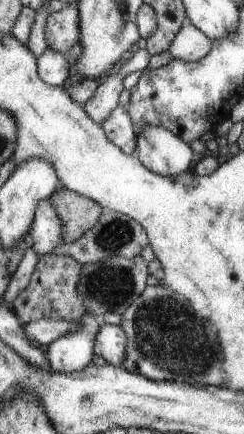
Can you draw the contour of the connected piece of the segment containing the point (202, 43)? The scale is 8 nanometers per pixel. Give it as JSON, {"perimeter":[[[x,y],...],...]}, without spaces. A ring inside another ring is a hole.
{"perimeter":[[[186,21],[171,40],[168,52],[172,58],[194,62],[208,52],[210,45],[210,39]]]}

